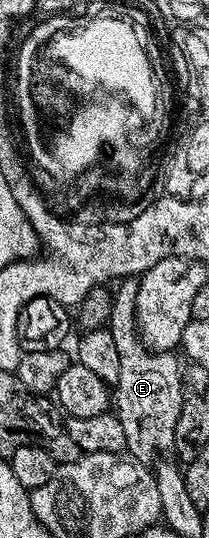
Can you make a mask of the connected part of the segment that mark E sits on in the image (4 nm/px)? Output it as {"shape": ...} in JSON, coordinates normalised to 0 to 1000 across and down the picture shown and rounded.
{"shape":[[[593,515],[560,526],[507,606],[560,638],[569,673],[565,710],[545,717],[545,762],[598,801],[598,838],[670,861],[708,862],[746,849],[828,838],[842,790],[890,736],[871,729],[871,695],[842,658],[737,654],[670,632],[651,608],[665,528],[656,515]]]}

